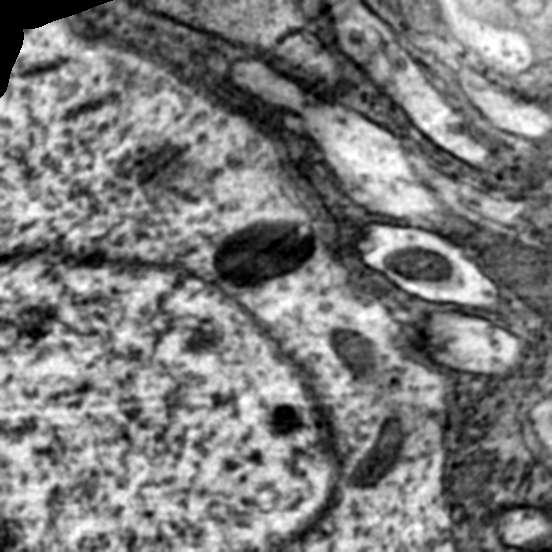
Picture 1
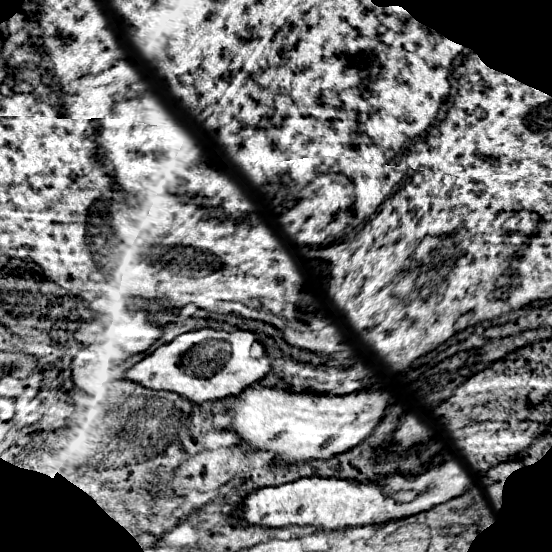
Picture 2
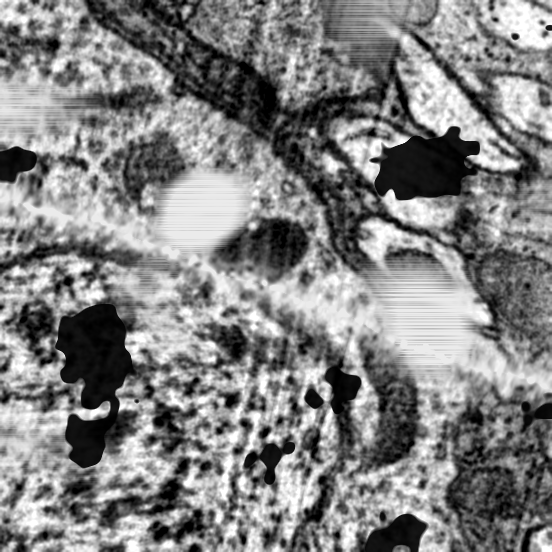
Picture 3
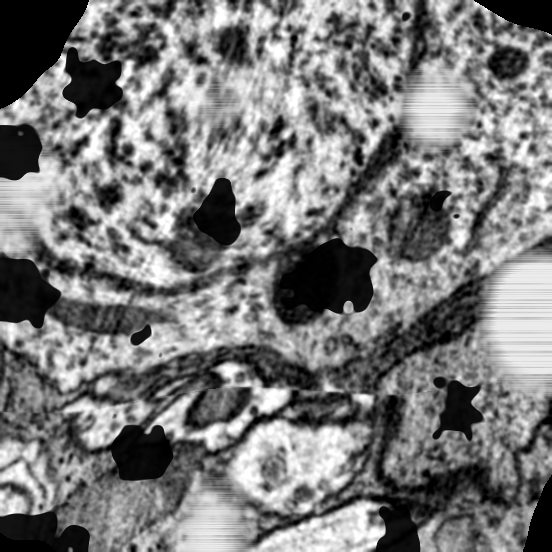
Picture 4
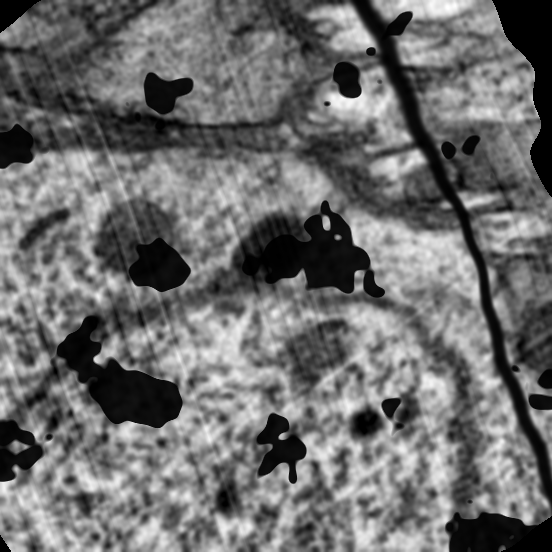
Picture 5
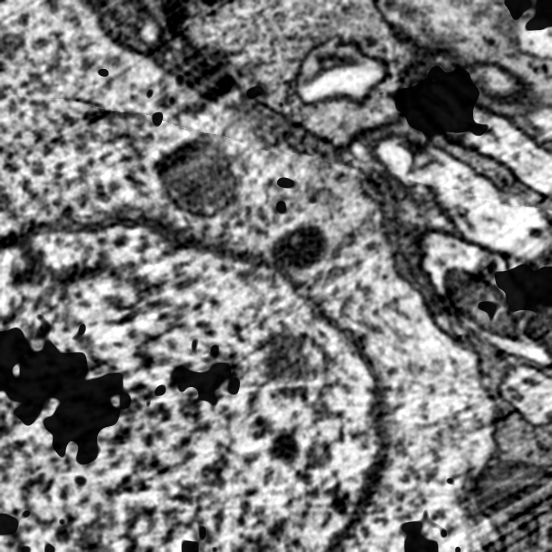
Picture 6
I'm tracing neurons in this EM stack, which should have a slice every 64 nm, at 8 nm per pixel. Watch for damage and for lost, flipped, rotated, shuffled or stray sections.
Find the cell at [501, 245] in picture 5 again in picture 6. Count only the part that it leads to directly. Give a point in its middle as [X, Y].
[541, 401]

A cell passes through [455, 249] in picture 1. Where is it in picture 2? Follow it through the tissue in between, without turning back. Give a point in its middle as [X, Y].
[204, 362]

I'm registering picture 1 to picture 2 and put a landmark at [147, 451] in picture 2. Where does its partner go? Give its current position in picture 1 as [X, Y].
[541, 256]

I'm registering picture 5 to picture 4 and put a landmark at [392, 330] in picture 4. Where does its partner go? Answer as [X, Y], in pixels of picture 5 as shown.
[206, 156]

